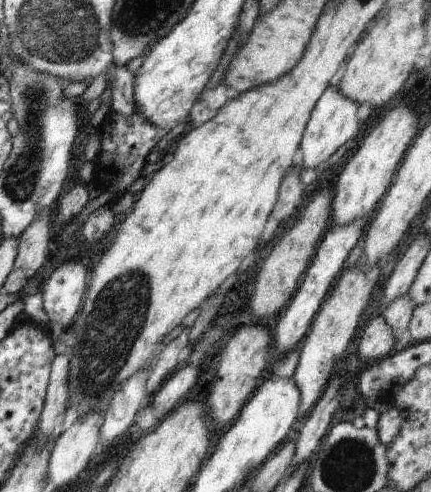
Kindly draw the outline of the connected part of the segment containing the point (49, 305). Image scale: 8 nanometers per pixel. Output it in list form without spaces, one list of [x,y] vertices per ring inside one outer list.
[[[76,259],[64,261],[50,274],[41,291],[43,309],[48,315],[49,322],[56,321],[63,328],[72,325],[75,315],[81,310],[88,279],[90,277],[86,267],[82,263],[76,263]]]

